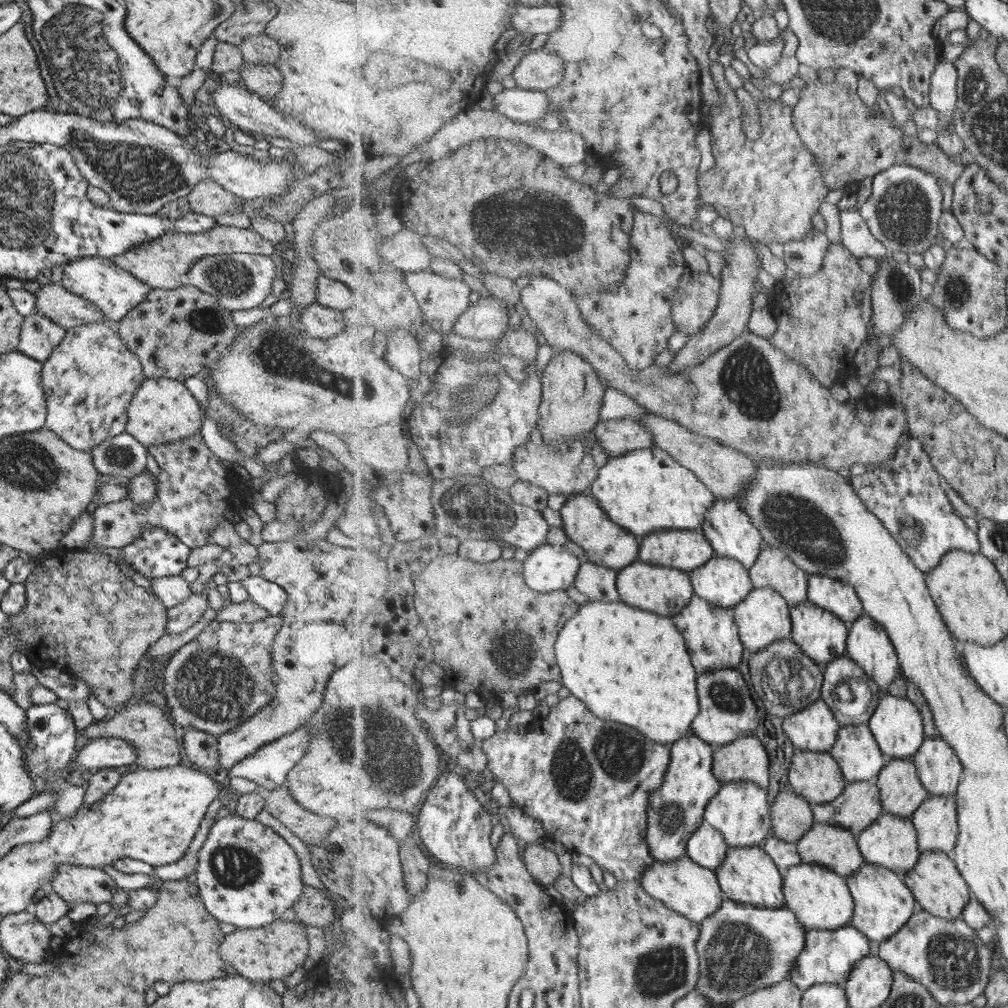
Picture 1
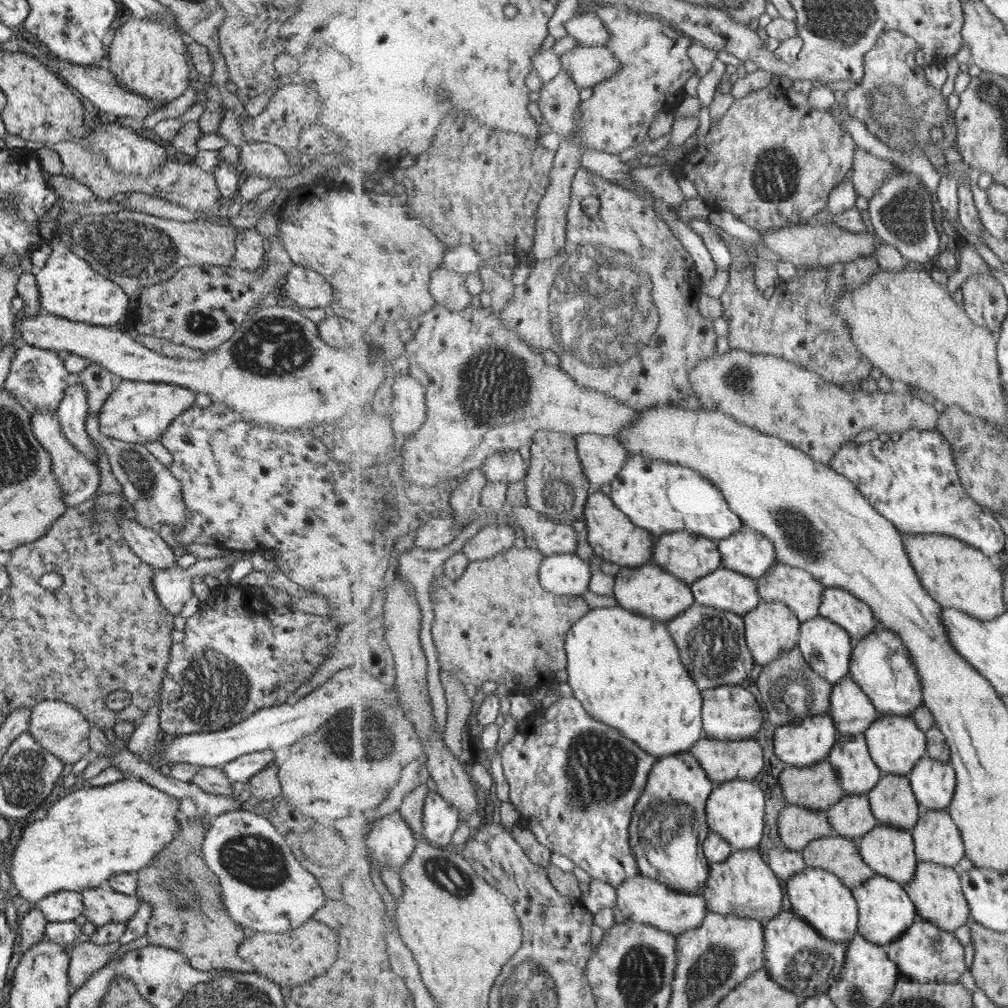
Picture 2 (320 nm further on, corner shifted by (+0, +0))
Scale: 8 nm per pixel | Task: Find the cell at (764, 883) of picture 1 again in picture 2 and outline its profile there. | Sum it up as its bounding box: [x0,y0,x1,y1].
[703,848,788,922]

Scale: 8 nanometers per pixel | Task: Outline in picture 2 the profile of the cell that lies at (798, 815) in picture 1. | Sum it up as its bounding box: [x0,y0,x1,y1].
[778,804,836,852]

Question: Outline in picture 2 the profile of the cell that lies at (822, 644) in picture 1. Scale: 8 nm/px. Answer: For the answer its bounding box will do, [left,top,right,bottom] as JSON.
[798,616,854,685]

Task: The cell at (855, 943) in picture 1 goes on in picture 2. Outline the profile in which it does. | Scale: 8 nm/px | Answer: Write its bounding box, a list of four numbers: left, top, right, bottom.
[764,908,848,1002]

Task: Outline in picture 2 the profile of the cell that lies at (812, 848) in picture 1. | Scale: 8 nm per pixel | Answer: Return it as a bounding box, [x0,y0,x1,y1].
[803,834,877,888]

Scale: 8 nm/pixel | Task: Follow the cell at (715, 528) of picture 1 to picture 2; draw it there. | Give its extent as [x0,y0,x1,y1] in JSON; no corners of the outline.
[718,525,777,580]

